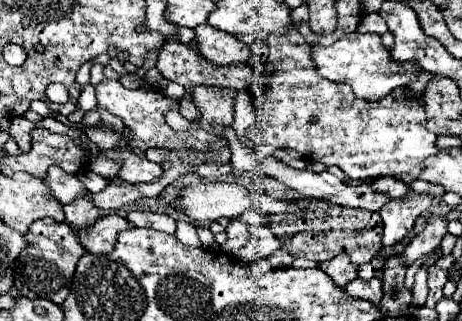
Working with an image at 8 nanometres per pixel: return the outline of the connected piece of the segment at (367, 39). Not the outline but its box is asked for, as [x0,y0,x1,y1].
[312,32,422,102]

